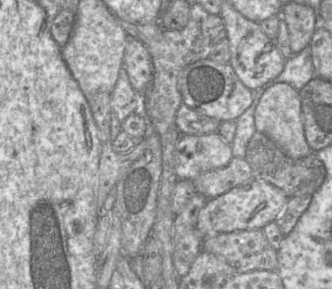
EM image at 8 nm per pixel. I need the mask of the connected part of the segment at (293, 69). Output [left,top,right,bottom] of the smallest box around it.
[272,48,315,91]

